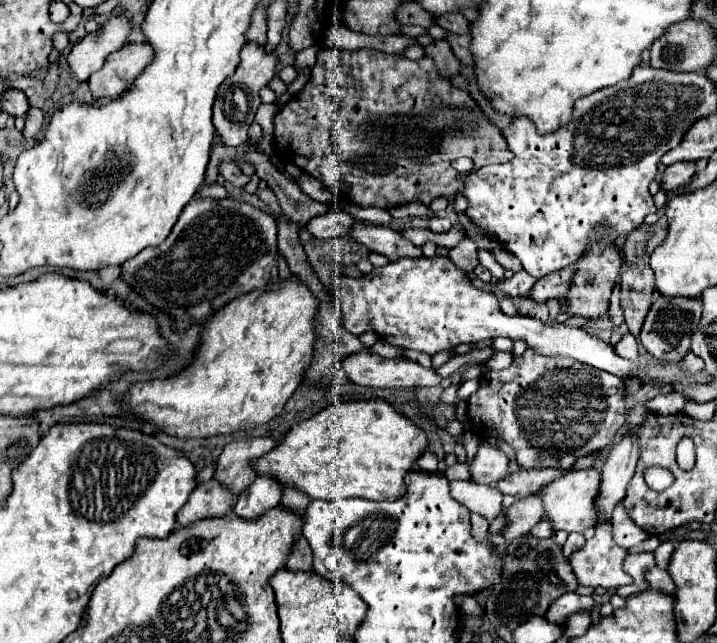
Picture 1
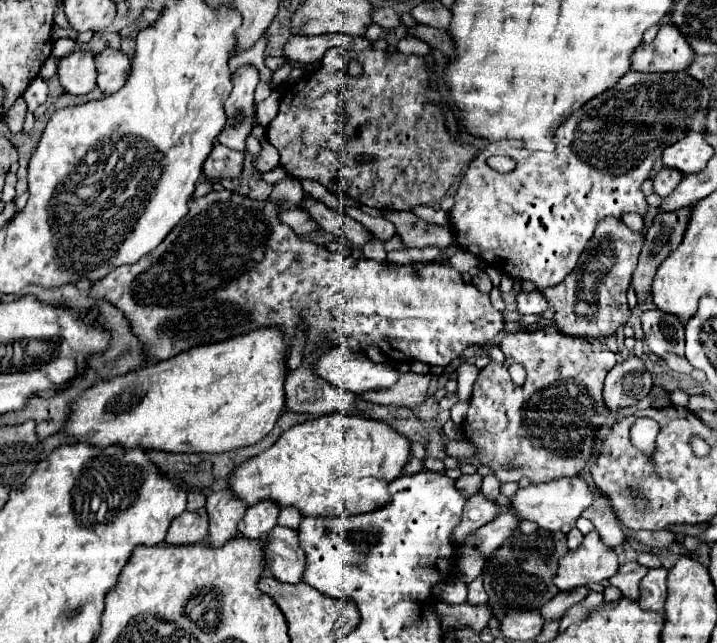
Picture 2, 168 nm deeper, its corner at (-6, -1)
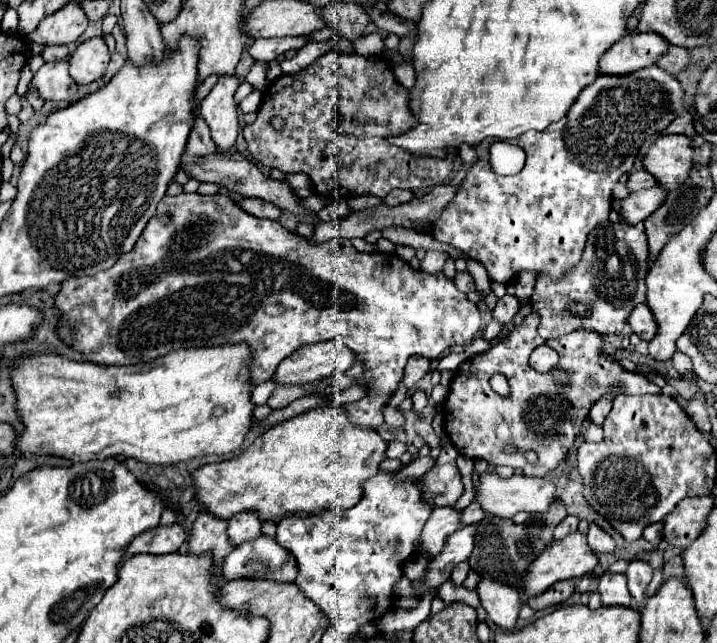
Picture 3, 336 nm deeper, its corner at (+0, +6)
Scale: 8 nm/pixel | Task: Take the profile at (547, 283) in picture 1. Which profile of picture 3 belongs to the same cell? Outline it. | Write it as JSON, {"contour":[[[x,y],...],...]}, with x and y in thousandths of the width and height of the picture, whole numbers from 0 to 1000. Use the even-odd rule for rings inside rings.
{"contour":[[[704,459],[702,465],[693,468],[688,481],[688,496],[702,505],[702,502],[710,502],[721,484],[724,484],[724,465],[715,459]]]}

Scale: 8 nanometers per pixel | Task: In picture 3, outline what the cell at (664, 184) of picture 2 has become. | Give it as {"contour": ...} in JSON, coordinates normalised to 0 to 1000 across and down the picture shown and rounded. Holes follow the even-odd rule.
{"contour":[[[900,263],[883,266],[883,269],[877,272],[877,281],[874,281],[874,294],[877,294],[877,300],[894,297],[894,294],[905,294],[905,291],[914,291],[914,278],[911,278]]]}

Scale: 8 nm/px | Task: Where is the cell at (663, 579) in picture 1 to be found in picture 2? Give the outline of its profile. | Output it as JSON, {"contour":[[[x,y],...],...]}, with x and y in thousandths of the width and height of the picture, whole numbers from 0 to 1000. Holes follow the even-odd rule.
{"contour":[[[922,880],[905,886],[902,896],[894,902],[891,939],[897,942],[897,949],[925,952],[927,933],[930,933],[930,886]]]}

